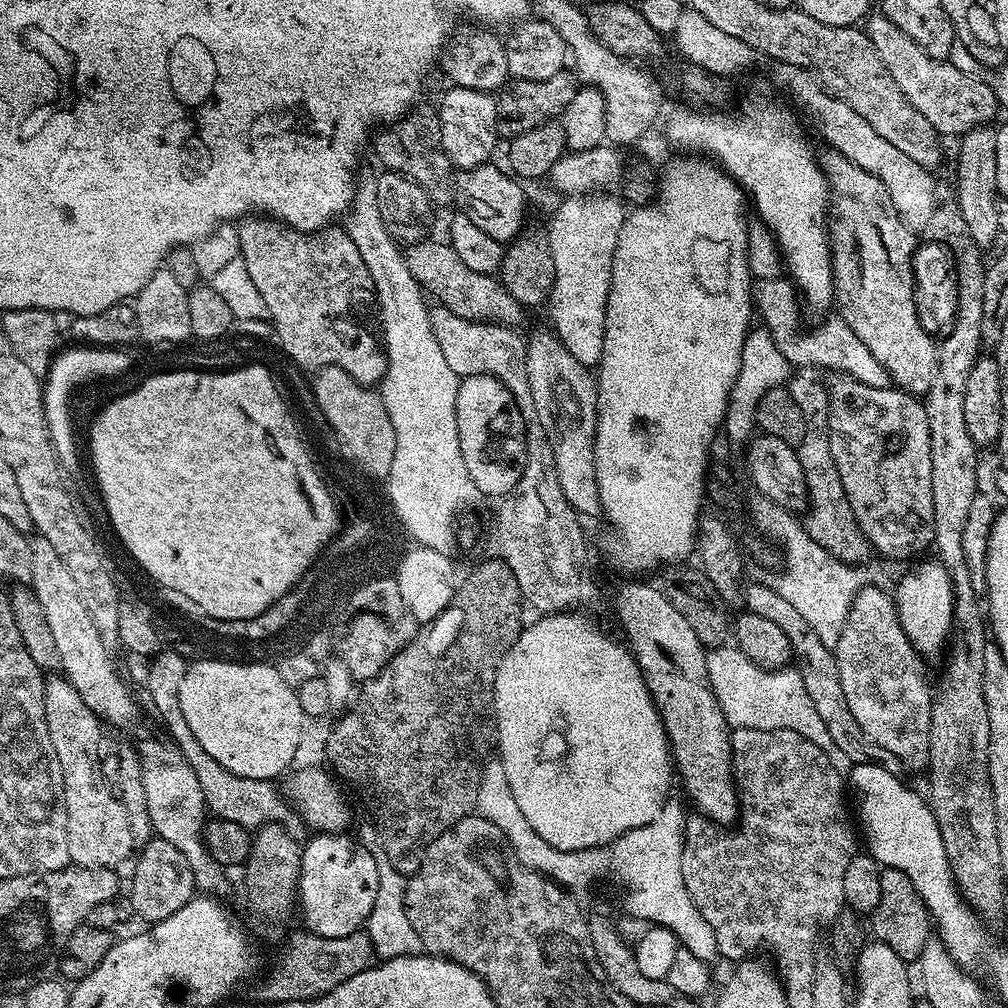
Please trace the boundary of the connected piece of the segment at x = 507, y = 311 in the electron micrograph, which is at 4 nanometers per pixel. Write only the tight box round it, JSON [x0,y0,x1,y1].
[404,240,526,329]

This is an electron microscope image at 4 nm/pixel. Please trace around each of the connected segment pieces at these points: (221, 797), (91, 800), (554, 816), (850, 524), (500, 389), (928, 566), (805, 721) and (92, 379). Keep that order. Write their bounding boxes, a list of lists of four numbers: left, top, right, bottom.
[[148,647,306,841],[44,674,134,870],[492,610,674,852],[786,375,874,566],[456,376,526,498],[894,559,954,657],[706,646,833,750],[43,346,134,502]]

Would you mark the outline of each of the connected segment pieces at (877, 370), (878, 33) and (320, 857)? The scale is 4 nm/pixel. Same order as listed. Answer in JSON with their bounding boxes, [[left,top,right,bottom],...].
[[752,279,889,388],[866,14,998,138],[298,835,378,940]]

